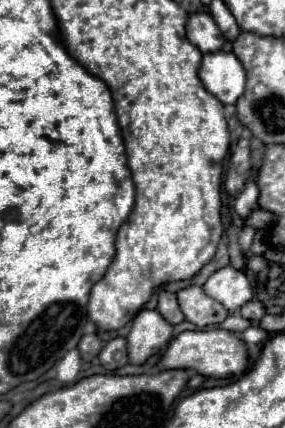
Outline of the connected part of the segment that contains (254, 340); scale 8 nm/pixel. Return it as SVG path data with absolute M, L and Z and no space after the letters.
M251 326L249 330L245 330L245 332L241 334L241 338L243 338L247 344L259 344L259 342L263 342L267 336L269 336L269 332L263 332L263 328L257 328L257 326Z

